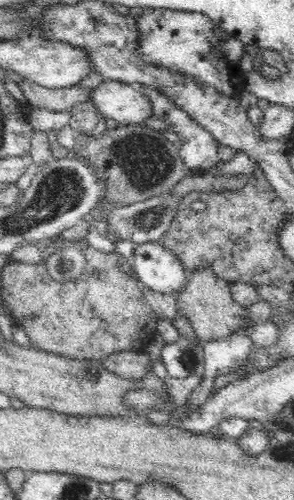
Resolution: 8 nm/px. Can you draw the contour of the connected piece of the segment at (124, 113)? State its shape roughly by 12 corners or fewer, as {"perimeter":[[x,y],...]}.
{"perimeter":[[109,78],[89,103],[106,120],[143,125],[153,116],[141,91]]}

